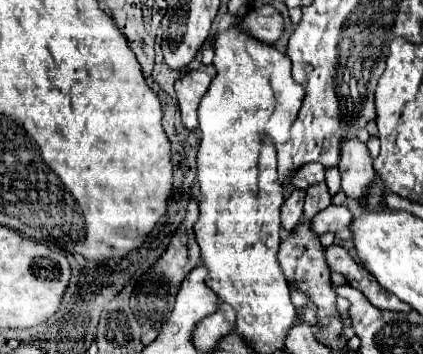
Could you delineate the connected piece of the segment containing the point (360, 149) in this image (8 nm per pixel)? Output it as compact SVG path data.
M356 138L344 140L338 168L342 176L344 194L362 204L362 198L368 194L368 188L376 182L376 170L372 168L368 148Z

